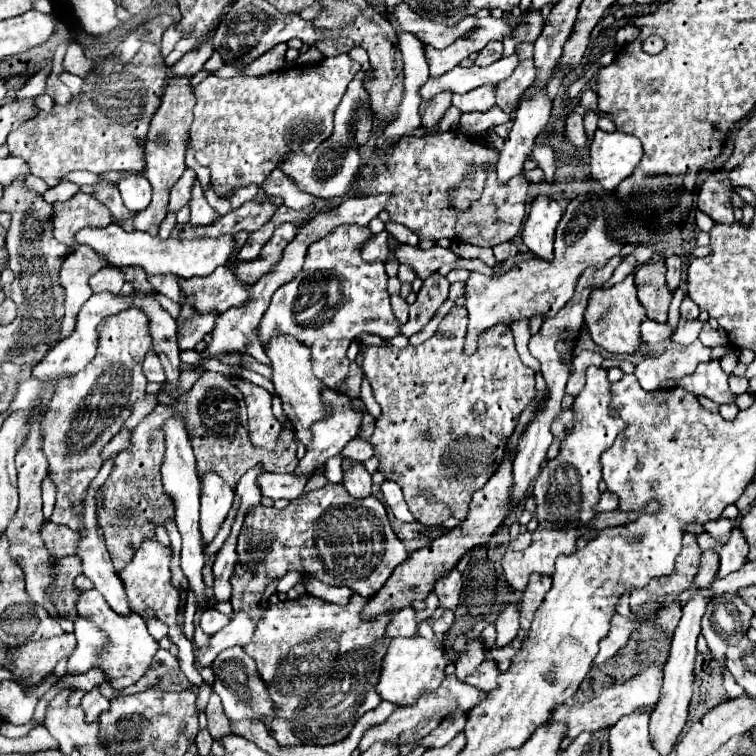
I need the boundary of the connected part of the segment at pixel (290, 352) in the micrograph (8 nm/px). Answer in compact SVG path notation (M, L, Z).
M276 336L268 344L266 354L272 360L272 382L274 382L276 392L280 394L280 400L282 400L282 406L284 406L284 414L294 422L298 440L304 446L308 446L312 442L310 426L314 422L318 422L318 420L328 418L328 410L324 408L324 402L322 402L322 382L314 376L310 350L302 342L296 342L294 338Z

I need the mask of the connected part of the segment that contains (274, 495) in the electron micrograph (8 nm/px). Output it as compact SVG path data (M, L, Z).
M270 472L260 474L262 496L268 496L272 500L298 498L304 492L306 482L308 482L306 476L296 476L296 474L270 474Z

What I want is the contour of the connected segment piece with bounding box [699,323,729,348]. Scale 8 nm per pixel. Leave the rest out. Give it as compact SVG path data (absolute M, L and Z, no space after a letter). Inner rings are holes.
M705 323L699 334L699 340L708 347L716 347L725 345L729 342L728 338L724 335L721 336L718 330L714 330L708 323Z

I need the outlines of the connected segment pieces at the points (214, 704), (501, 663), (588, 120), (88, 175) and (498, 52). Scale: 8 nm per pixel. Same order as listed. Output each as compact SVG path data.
M212 692L208 706L206 706L206 718L208 718L208 730L210 730L212 738L224 738L228 734L234 734L232 724L222 710L222 702L220 702L218 694L214 694L214 692Z
M516 638L516 640L512 640L510 646L506 646L506 648L492 648L490 656L498 662L498 668L500 668L502 672L506 672L508 666L512 664L512 658L516 656L516 652L518 652L520 648L522 648L522 640Z
M588 111L584 115L584 126L589 139L587 144L588 147L591 145L594 138L594 132L598 128L597 123L599 118L600 115L595 111Z
M73 171L65 175L62 181L71 181L79 186L82 185L95 185L101 181L100 175L88 171Z
M490 42L476 58L476 66L490 66L492 62L502 58L502 42Z

